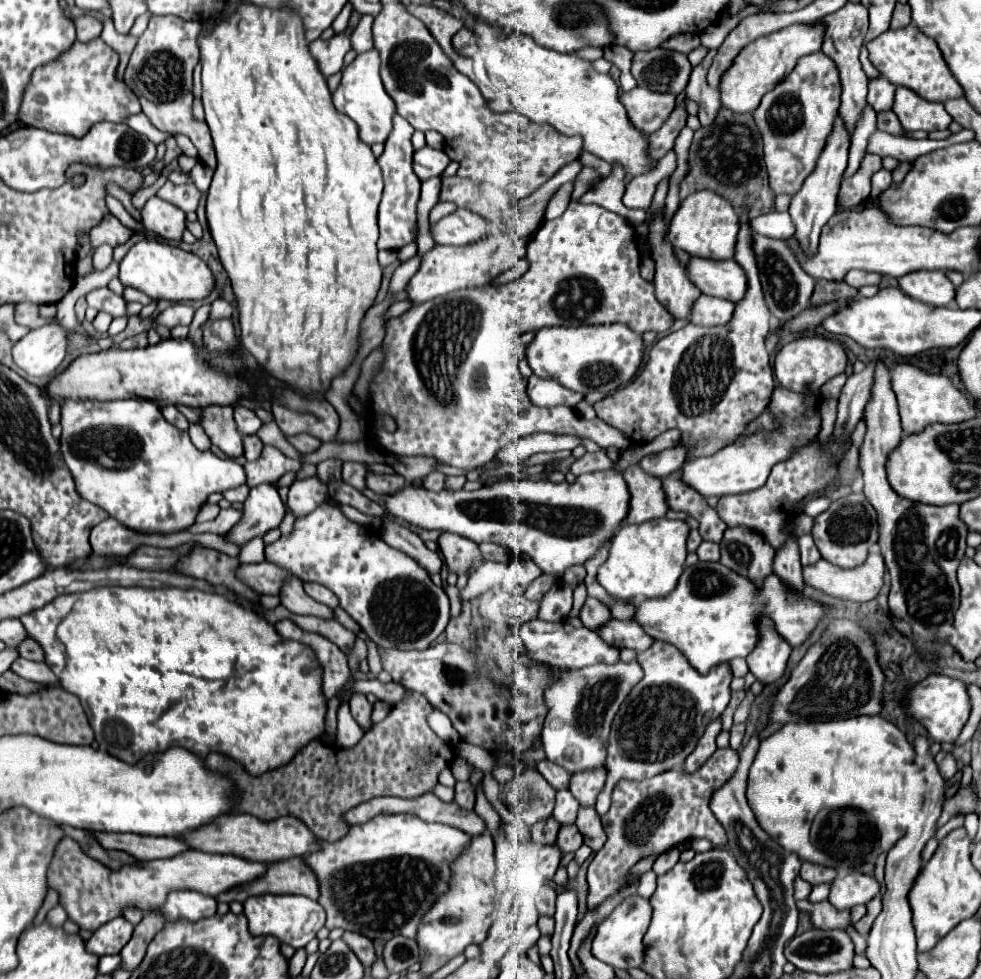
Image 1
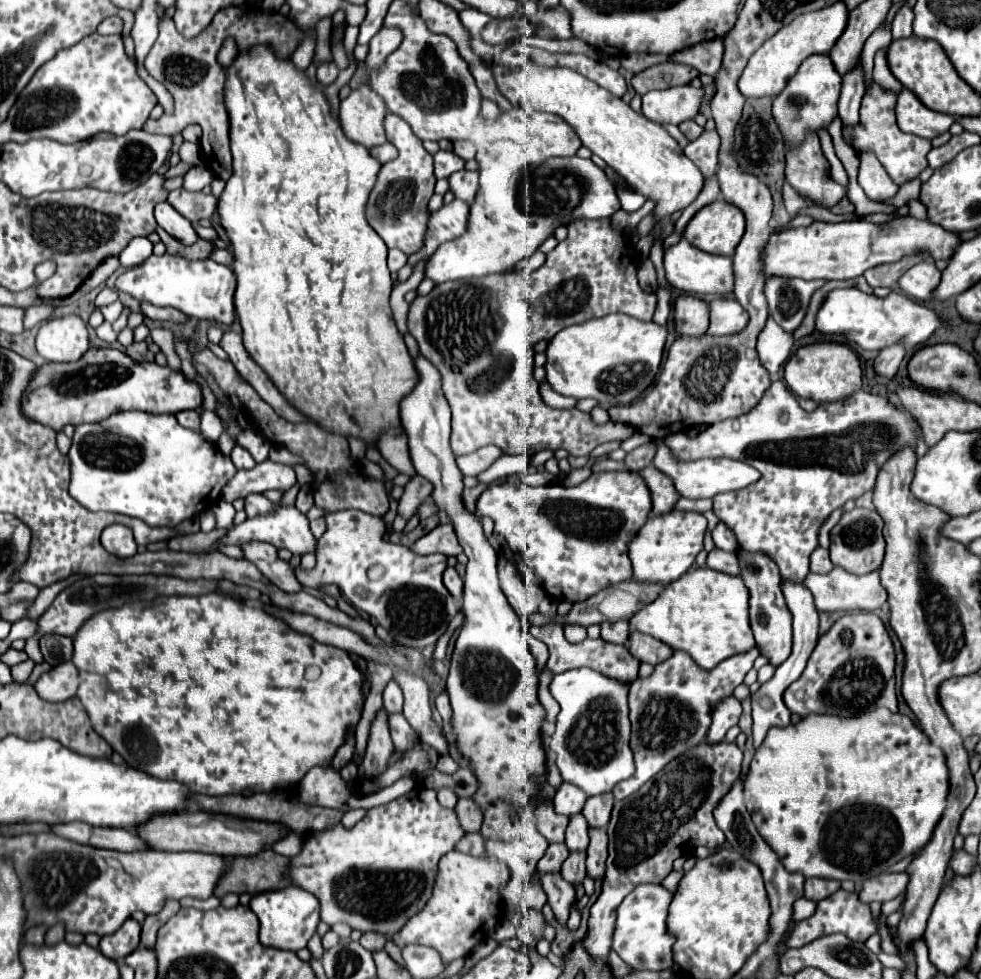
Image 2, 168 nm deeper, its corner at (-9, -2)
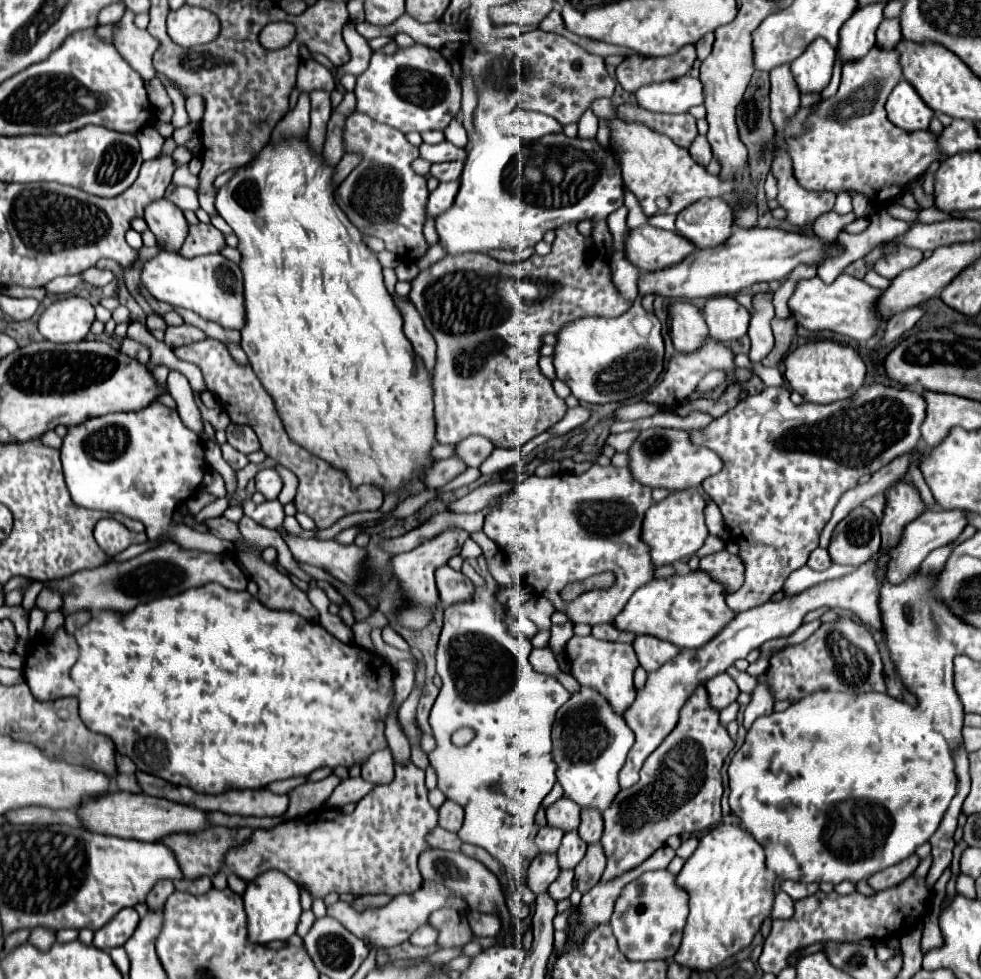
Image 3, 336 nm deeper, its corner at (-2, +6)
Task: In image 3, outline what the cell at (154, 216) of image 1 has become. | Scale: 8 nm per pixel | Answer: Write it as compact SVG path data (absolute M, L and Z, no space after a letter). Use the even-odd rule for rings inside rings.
M167 198L155 200L145 208L145 222L159 242L165 242L165 250L177 252L187 238L189 224L183 212Z

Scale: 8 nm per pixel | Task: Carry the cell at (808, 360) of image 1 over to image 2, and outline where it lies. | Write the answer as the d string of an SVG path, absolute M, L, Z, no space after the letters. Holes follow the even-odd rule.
M820 342L798 348L786 362L784 372L786 384L800 398L810 398L818 404L838 402L842 398L850 398L850 394L862 388L862 364L858 356L844 344L836 342Z

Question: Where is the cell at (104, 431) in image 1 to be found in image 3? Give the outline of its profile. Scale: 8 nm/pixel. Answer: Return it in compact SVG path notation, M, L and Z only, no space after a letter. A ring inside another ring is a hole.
M157 402L157 406L147 406L139 412L111 412L99 418L89 418L81 424L69 426L67 436L61 444L61 462L65 484L71 494L71 500L81 508L95 508L103 512L121 512L145 524L145 534L149 540L157 540L161 534L169 534L183 548L197 548L201 552L233 552L235 546L231 542L223 542L213 534L193 532L185 524L173 524L173 512L179 502L185 502L197 492L203 484L203 476L207 470L205 450L201 440L193 430L189 430L177 410L171 410Z

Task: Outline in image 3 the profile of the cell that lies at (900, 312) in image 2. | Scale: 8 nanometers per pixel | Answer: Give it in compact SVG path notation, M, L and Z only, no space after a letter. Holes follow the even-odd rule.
M839 274L831 284L825 284L821 278L815 276L811 280L801 280L797 284L795 294L789 298L789 308L797 318L797 324L801 324L807 330L831 330L853 340L865 342L873 338L885 322L877 310L879 298L881 290L871 288L863 280L851 278L849 274Z

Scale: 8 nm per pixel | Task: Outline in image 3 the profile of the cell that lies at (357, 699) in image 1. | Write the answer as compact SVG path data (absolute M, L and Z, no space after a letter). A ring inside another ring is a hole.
M389 748L373 752L361 770L361 776L375 784L387 784L393 778L393 754Z

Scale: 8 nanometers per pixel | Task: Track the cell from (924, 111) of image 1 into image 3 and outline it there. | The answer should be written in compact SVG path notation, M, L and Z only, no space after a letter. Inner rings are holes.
M901 80L889 100L887 100L887 116L889 120L903 128L903 130L927 130L931 124L931 118L935 116L935 112L919 98L919 94L915 92L915 88L907 82Z

